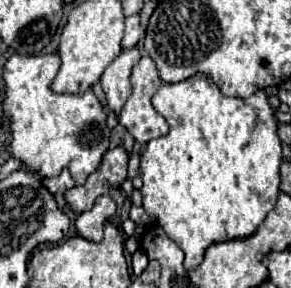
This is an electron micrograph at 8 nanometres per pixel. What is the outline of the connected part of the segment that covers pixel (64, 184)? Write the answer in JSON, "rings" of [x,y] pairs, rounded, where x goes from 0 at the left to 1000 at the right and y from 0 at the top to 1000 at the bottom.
{"rings":[[[220,583],[220,590],[213,590],[199,611],[186,611],[186,618],[151,618],[144,632],[151,632],[151,646],[186,674],[186,688],[192,688],[192,701],[199,701],[206,722],[227,715],[227,701],[220,701],[220,667],[261,646],[261,632],[254,632],[254,618],[247,618],[247,604],[241,604],[234,583]]]}

